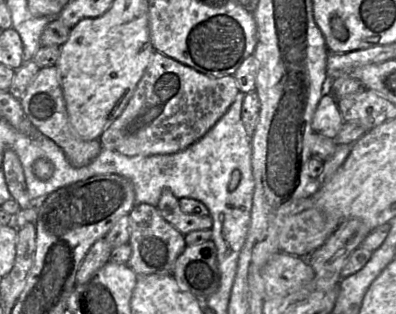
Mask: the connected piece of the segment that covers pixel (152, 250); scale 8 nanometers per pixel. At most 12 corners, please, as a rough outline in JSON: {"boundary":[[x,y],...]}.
{"boundary":[[155,206],[129,213],[137,275],[171,275],[187,244]]}

